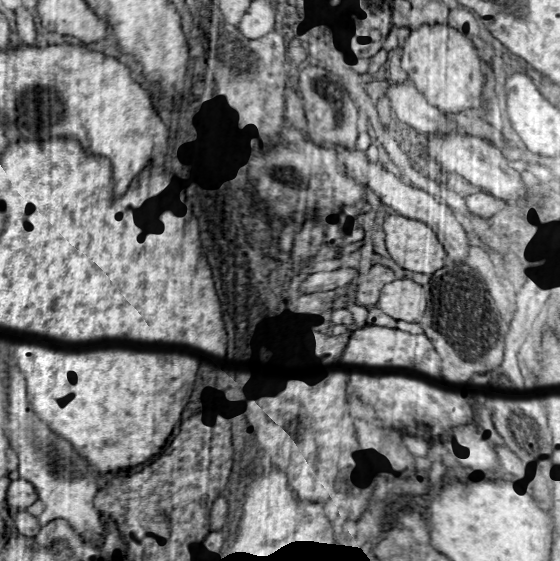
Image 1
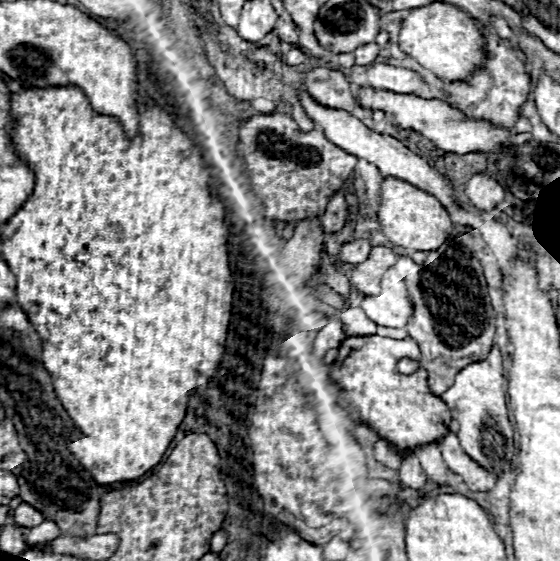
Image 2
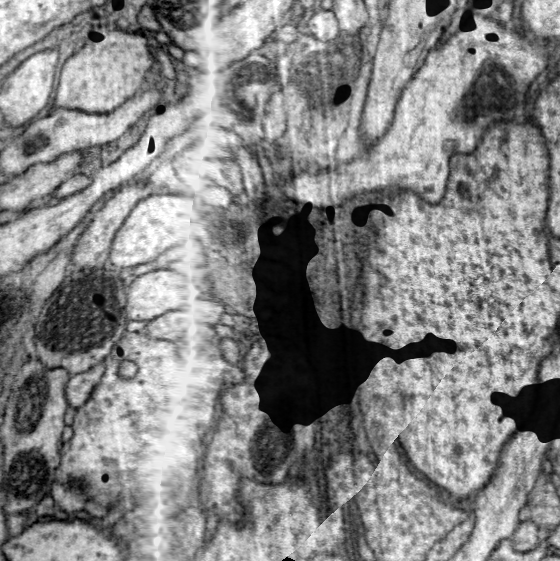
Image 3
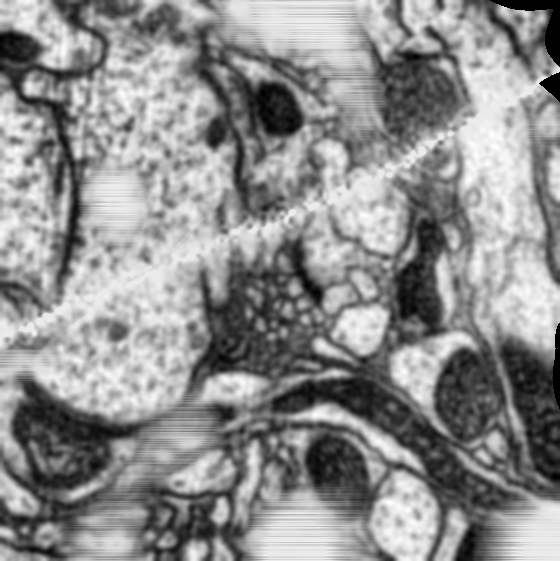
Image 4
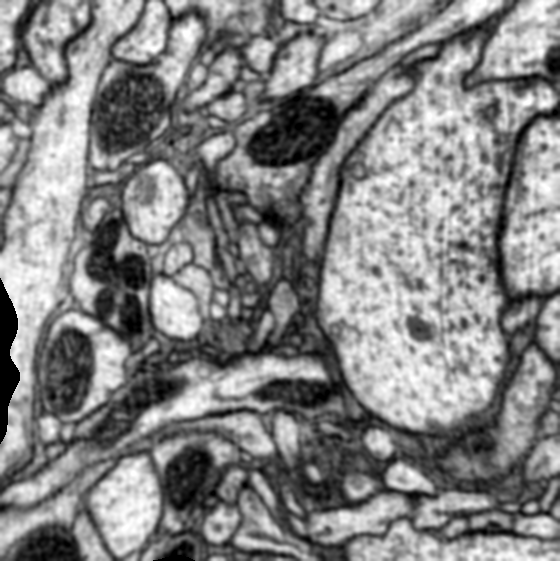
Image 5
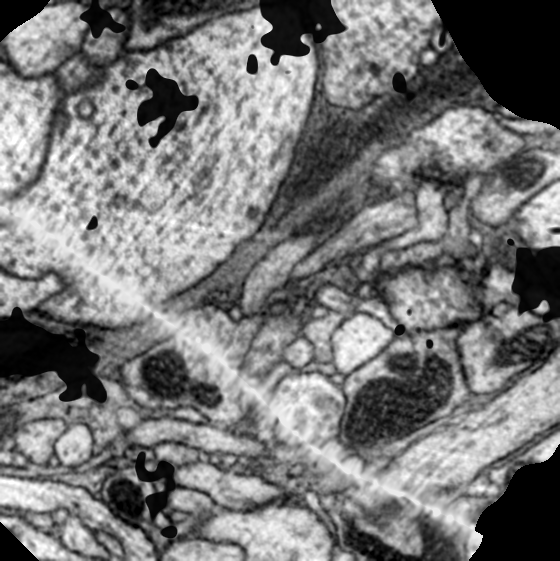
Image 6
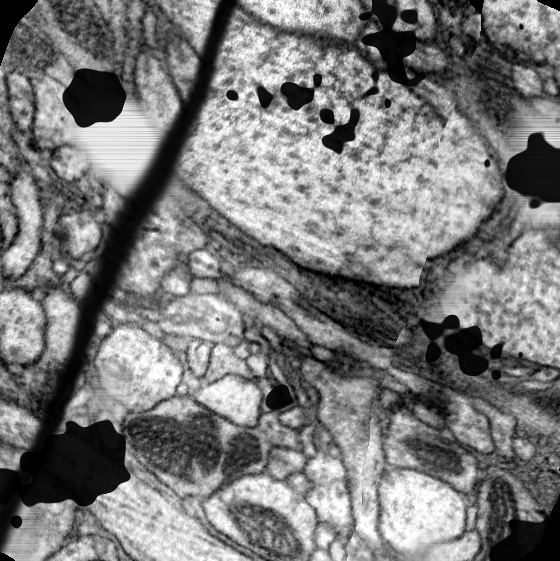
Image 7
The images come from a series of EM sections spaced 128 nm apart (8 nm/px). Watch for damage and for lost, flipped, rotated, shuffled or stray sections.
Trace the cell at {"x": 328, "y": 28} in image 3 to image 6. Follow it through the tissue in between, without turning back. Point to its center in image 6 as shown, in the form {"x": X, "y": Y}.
{"x": 74, "y": 446}

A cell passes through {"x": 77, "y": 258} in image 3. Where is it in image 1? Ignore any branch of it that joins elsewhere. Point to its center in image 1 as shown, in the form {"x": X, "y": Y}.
{"x": 406, "y": 202}

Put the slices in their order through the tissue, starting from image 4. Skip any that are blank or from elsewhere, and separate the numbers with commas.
4, 5, 7, 6, 2, 1, 3

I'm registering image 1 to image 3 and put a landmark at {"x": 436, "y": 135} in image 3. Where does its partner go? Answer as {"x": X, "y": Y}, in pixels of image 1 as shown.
{"x": 115, "y": 148}

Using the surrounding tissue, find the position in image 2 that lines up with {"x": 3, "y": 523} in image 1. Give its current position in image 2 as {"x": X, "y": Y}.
{"x": 1, "y": 548}

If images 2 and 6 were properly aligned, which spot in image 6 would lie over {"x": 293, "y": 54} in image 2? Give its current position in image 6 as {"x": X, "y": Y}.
{"x": 123, "y": 445}

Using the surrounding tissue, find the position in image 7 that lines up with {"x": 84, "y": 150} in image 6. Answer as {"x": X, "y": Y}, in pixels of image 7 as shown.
{"x": 312, "y": 57}

